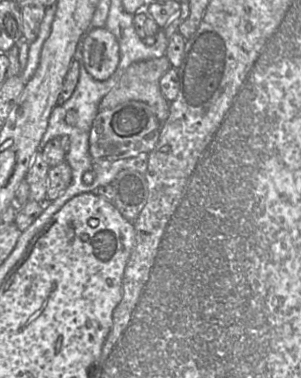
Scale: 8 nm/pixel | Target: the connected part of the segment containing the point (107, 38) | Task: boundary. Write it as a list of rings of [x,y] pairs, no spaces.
[[[105,27],[92,29],[85,37],[82,47],[83,65],[98,81],[109,79],[120,61],[119,43]]]

